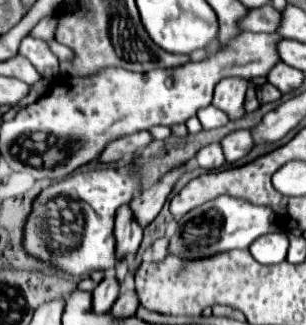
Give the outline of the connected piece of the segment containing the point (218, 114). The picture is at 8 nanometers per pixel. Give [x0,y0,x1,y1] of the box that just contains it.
[197,105,229,129]

